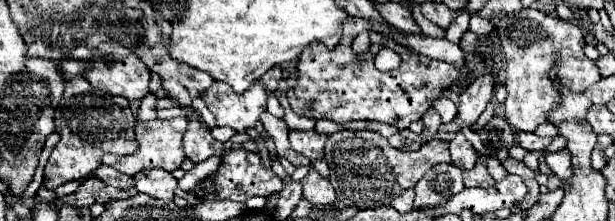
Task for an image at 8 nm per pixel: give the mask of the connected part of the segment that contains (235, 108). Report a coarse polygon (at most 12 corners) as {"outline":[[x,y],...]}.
{"outline":[[224,82],[206,90],[218,126],[244,132],[266,110],[262,84],[234,94]]}

